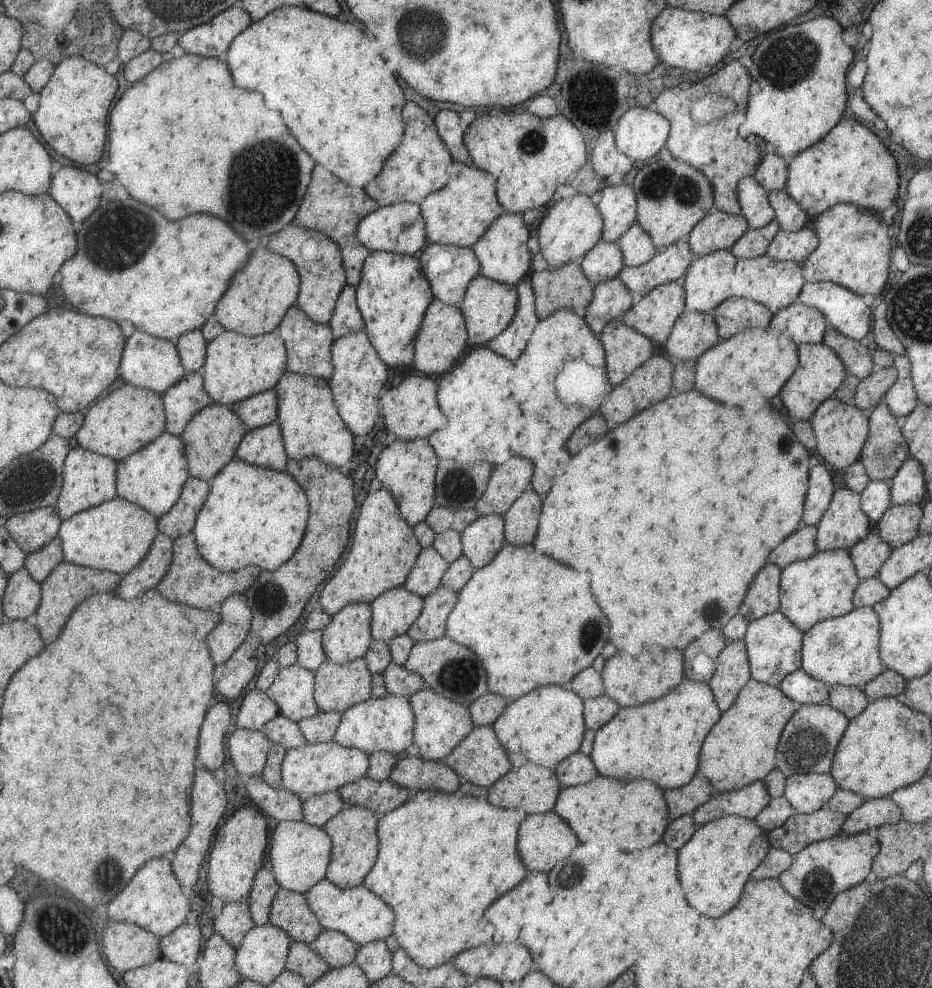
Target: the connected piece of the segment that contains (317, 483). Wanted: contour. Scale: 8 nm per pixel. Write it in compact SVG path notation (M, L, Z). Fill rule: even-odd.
M317 457L288 459L287 472L300 483L308 497L308 524L296 552L279 569L262 571L257 582L246 592L254 612L251 636L265 645L283 634L301 616L307 598L335 568L349 542L349 520L355 508L349 473L343 474Z

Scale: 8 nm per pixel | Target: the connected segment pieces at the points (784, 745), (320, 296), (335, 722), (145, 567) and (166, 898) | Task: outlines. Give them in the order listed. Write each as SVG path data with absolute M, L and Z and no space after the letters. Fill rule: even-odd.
M828 703L801 705L785 723L775 749L776 768L786 777L805 773L829 773L833 755L848 718Z
M289 224L271 236L267 247L288 258L296 266L300 275L300 290L296 297L296 305L313 322L329 322L336 306L337 297L343 286L346 285L340 247L336 245L336 242L321 231Z
M331 711L328 713L319 712L311 718L301 719L298 726L307 743L326 743L335 736L339 728L341 713Z
M160 532L145 560L129 574L124 575L117 594L127 600L135 600L148 590L155 589L172 567L174 544L173 537Z
M165 856L153 859L140 868L117 898L114 898L102 910L105 910L107 916L114 922L130 922L145 927L162 938L184 924L183 922L187 920L191 912L191 904L187 896L183 894L183 886L177 878L171 856Z

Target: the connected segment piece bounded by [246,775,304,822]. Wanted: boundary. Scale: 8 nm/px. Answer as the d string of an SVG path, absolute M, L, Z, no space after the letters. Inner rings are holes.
M263 776L246 778L248 796L253 804L261 807L265 814L279 821L301 821L303 803L297 795L285 789L273 788Z

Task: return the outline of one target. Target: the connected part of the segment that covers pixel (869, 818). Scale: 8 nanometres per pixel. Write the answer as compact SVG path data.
M889 797L864 799L858 806L845 817L841 833L854 835L876 830L883 825L895 824L902 820L900 808Z

